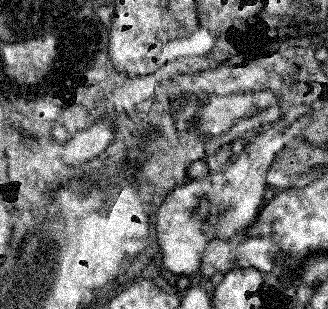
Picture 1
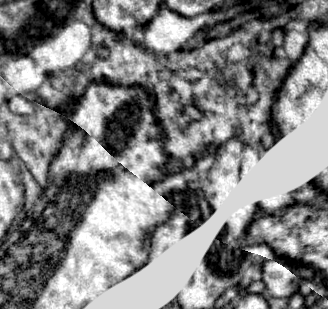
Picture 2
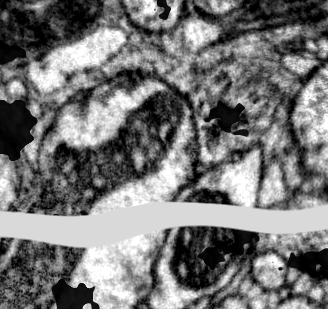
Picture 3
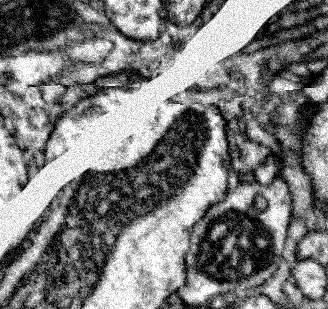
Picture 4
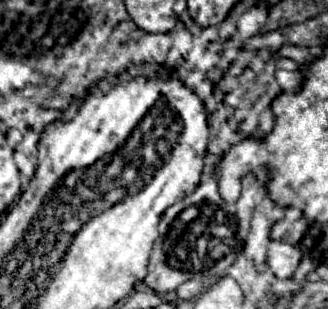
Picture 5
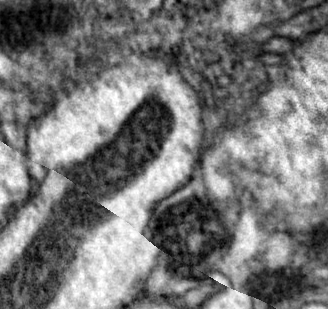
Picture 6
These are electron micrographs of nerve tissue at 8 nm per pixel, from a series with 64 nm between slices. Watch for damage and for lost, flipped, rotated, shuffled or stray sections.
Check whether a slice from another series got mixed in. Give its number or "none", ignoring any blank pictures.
none

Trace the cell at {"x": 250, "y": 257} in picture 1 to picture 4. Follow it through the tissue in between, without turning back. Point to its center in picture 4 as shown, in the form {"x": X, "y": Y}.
{"x": 313, "y": 279}

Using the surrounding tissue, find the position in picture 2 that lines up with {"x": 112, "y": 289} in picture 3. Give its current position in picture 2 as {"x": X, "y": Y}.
{"x": 110, "y": 258}

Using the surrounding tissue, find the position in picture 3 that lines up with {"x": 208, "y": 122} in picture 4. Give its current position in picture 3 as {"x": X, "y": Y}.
{"x": 182, "y": 105}

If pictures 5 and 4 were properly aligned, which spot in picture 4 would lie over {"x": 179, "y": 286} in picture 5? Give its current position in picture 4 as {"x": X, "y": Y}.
{"x": 208, "y": 297}

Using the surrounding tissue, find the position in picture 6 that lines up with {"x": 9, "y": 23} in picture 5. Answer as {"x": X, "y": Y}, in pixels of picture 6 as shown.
{"x": 0, "y": 18}

